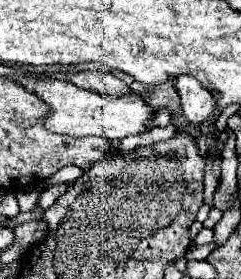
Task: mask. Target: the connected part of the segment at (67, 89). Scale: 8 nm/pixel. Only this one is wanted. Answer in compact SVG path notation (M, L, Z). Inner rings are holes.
M18 78L16 82L28 86L28 90L36 92L46 104L52 106L52 114L46 118L46 128L54 130L58 134L68 134L68 136L76 136L76 138L100 136L108 142L120 142L126 136L144 134L144 132L152 130L154 112L134 92L126 94L126 96L120 96L120 98L110 98L106 94L74 86L72 82L66 82L66 80Z

